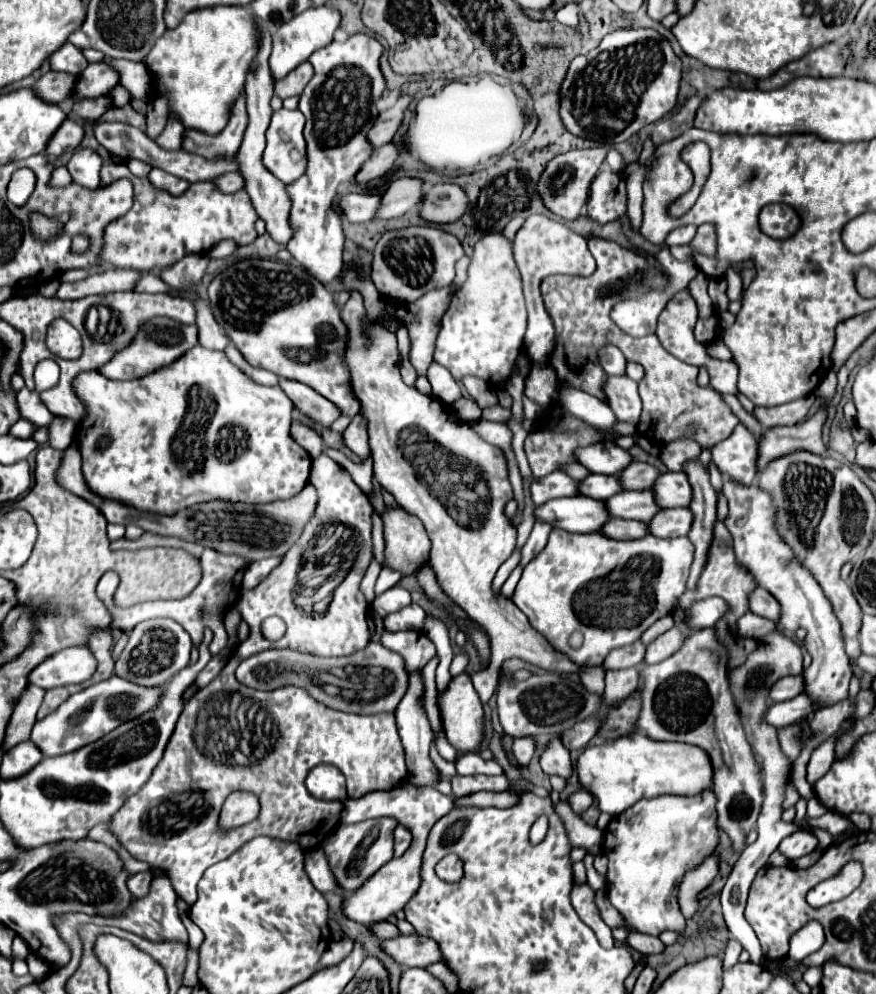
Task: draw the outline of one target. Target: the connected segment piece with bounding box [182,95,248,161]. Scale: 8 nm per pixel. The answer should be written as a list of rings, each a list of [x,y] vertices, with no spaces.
[[[244,95],[236,101],[230,121],[226,125],[226,129],[214,137],[186,129],[184,131],[184,151],[186,153],[194,153],[200,155],[208,161],[216,161],[216,159],[232,159],[236,157],[240,143],[242,143],[242,135],[244,129],[248,125],[248,115],[246,115],[246,101]]]

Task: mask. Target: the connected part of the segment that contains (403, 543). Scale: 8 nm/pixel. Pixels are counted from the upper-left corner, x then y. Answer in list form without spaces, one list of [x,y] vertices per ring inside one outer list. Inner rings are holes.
[[[386,509],[382,521],[386,563],[404,575],[414,575],[414,569],[428,561],[430,539],[426,531],[404,509]]]

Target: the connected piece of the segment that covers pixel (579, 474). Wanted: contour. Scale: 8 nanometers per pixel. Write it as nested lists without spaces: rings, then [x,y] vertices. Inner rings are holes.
[[[578,463],[563,466],[561,467],[561,470],[576,480],[582,480],[584,477],[587,477],[591,474],[588,469]]]

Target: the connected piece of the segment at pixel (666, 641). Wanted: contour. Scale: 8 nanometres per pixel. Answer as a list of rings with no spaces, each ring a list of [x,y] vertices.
[[[672,627],[670,631],[662,633],[660,637],[656,637],[648,647],[646,647],[646,657],[644,663],[646,665],[656,665],[664,659],[668,659],[672,653],[676,653],[684,643],[684,635],[680,629]]]

